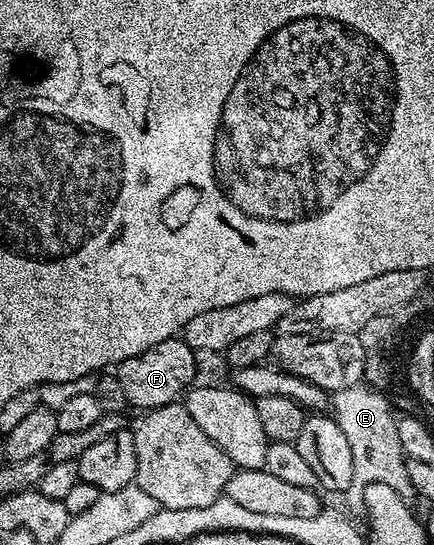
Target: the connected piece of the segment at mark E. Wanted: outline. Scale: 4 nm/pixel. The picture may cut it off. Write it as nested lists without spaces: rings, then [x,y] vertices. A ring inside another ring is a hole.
[[[367,384],[351,386],[335,391],[330,398],[330,414],[350,444],[350,456],[354,456],[354,470],[360,470],[360,478],[380,478],[380,484],[390,484],[403,498],[411,499],[414,491],[408,475],[402,440],[398,440],[397,415],[385,395]]]

